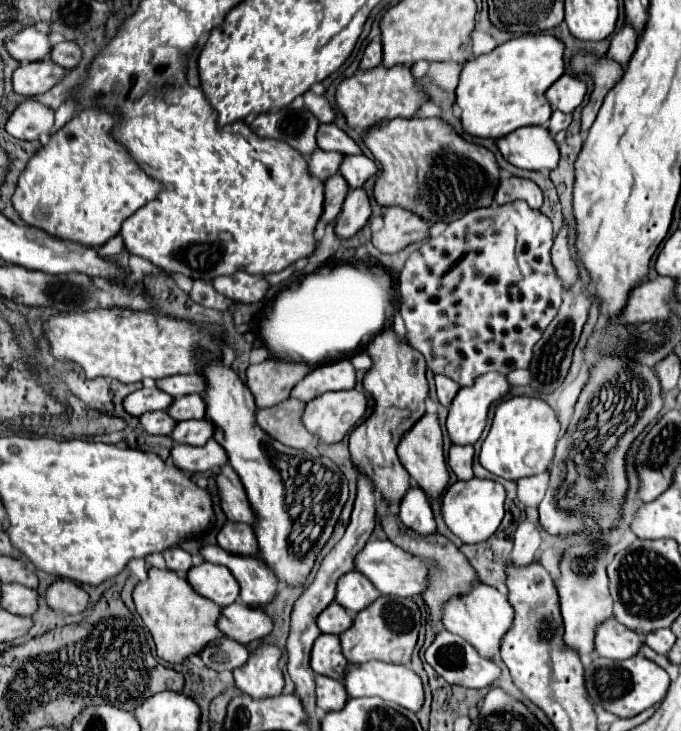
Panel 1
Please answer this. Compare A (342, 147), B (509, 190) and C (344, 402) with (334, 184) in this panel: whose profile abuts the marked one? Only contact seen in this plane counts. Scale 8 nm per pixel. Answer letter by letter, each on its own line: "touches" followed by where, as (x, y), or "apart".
A: apart
B: apart
C: apart

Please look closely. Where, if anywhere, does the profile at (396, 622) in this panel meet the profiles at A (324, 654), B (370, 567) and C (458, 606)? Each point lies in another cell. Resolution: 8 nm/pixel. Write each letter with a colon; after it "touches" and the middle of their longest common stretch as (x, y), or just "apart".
A: touches (341, 649)
B: touches (397, 595)
C: apart

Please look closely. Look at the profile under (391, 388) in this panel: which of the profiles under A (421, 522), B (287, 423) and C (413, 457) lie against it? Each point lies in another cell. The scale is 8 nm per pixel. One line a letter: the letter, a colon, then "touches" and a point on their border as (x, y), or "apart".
A: touches (405, 491)
B: apart
C: touches (398, 444)

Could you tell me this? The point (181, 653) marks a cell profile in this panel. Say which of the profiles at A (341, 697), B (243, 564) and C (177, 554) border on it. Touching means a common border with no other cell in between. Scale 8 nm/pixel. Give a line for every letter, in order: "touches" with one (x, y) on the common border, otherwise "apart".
A: apart
B: apart
C: touches (175, 572)

